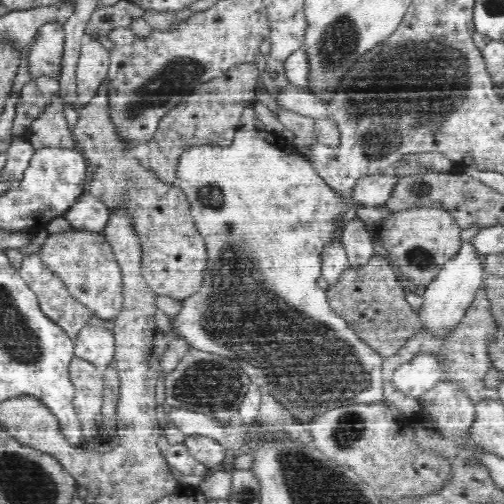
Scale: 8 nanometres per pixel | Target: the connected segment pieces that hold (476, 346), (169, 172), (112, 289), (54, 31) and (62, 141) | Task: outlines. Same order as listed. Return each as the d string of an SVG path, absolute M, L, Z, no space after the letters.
M482 288L477 292L478 294L476 294L475 300L468 308L466 315L454 330L450 330L445 336L433 336L429 332L418 332L394 356L383 359L383 371L394 370L400 364L410 362L416 354L427 352L427 354L435 356L443 364L446 364L446 381L444 382L457 384L459 390L469 398L471 404L475 406L485 399L498 399L500 401L498 391L495 388L486 388L484 384L480 384L490 370L489 345L497 339L499 326L491 316L490 301L486 298L486 292Z
M254 63L237 64L216 79L196 87L178 106L170 109L158 124L153 139L147 141L150 147L149 166L158 179L174 184L177 176L179 158L190 146L216 144L230 146L235 131L254 129L256 113L252 108L256 94L257 80L260 70Z
M71 228L68 232L49 235L37 255L62 280L72 299L94 312L94 316L105 321L118 316L123 302L122 271L104 234Z
M48 22L39 28L39 35L33 40L27 52L27 69L30 79L48 76L48 78L57 78L62 73L62 58L65 47L65 35L62 28L63 23Z
M53 99L38 119L25 130L23 137L37 148L60 147L74 148L74 140L67 130L66 117L64 117L64 102L62 99Z

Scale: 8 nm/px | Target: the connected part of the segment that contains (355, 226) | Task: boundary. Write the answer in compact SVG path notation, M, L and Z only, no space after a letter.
M355 216L346 222L342 233L342 245L352 269L364 267L375 255L371 234L366 230L366 224Z

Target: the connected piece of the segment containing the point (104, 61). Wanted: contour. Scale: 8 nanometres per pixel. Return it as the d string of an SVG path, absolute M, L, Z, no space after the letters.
M86 39L75 68L75 92L80 104L85 105L96 96L98 86L107 78L110 51L99 41Z

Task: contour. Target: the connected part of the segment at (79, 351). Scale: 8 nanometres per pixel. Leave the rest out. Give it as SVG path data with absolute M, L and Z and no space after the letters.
M86 325L78 332L74 342L74 356L87 360L90 364L94 364L96 369L104 372L107 367L110 367L114 362L115 356L115 336L111 327L108 326L92 326Z

